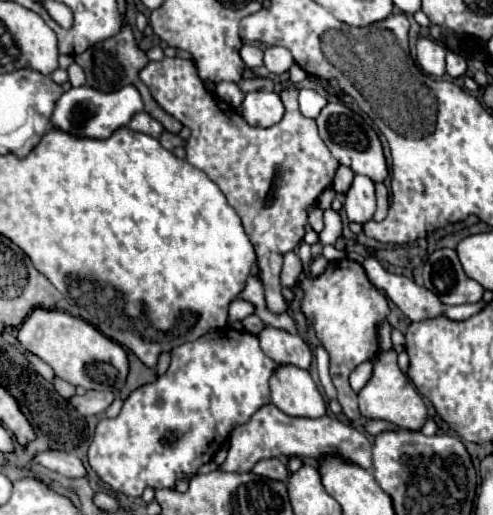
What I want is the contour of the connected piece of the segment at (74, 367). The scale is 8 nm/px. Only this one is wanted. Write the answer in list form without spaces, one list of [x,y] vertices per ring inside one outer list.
[[[34,308],[20,324],[16,338],[26,350],[52,366],[58,378],[70,382],[72,386],[82,386],[86,390],[110,390],[118,394],[126,382],[128,356],[124,348],[118,346],[118,342],[106,338],[86,320],[74,318],[68,312]]]

